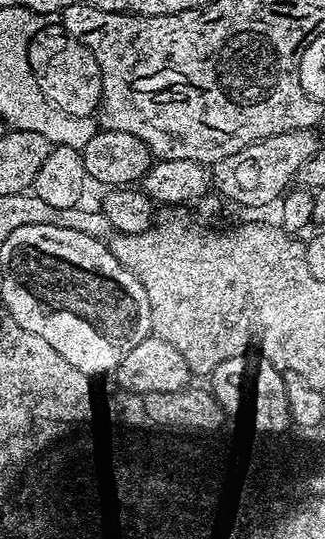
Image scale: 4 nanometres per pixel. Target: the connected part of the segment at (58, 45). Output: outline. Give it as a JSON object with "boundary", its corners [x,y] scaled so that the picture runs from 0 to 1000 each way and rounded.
{"boundary":[[[138,45],[102,69],[89,83],[89,122],[145,187],[200,212],[265,219],[298,208],[314,184],[314,134],[280,104],[277,91],[252,76],[212,67],[188,45]]]}

